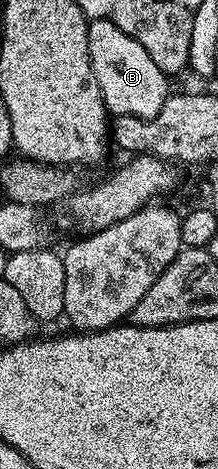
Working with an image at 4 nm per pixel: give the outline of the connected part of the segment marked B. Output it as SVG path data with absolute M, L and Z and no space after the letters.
M93 18L88 24L88 47L94 76L109 115L153 118L160 111L170 93L169 75L164 74L154 60L150 60L150 52L146 52L134 36L126 36L126 32L110 24L110 20Z

